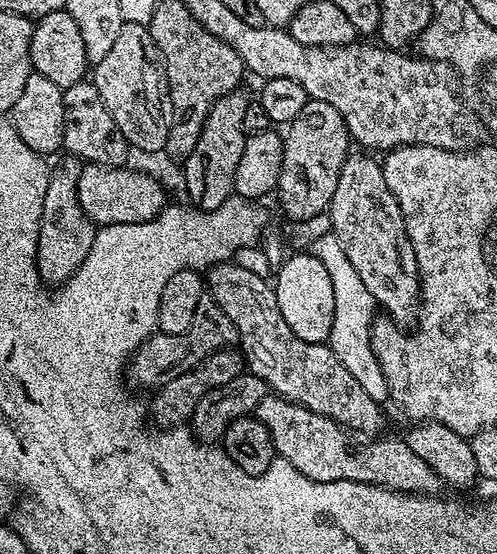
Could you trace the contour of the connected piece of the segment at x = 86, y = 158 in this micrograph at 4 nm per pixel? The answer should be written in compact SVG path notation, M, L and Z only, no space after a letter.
M85 80L74 84L64 91L64 145L63 149L81 163L93 166L120 168L130 155L130 147L126 136L114 124L114 116L106 108L102 96L98 92L95 81Z

